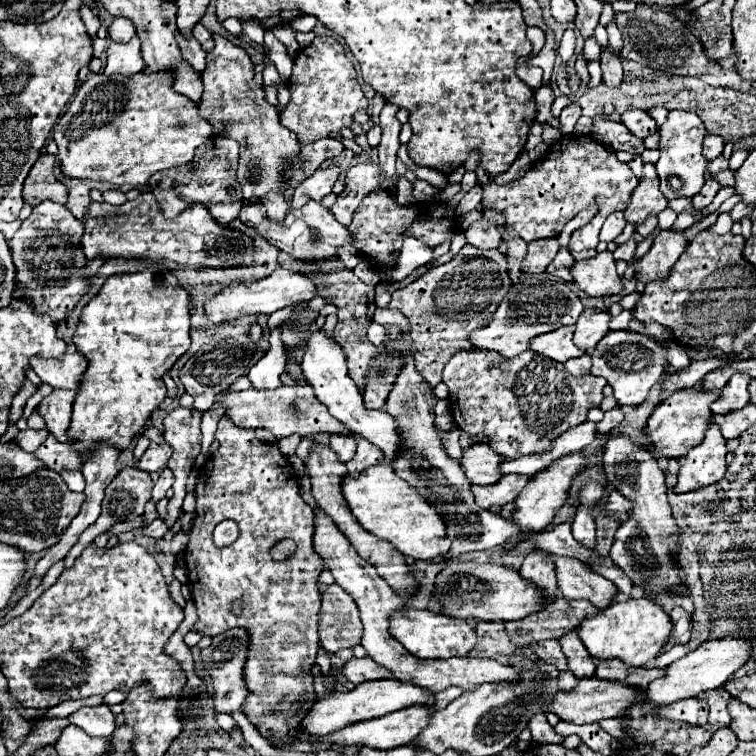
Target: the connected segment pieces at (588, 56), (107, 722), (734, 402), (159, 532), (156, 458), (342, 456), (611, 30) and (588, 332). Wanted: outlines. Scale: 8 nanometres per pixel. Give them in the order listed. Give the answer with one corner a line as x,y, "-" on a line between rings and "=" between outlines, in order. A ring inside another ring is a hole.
589,39
589,43
585,43
585,47
583,47
583,59
585,59
585,63
601,59
601,49
599,49
599,45
597,45
595,39
=
107,705
99,707
83,707
69,715
69,721
81,727
91,737
109,737
115,731
115,715
=
735,373
729,379
729,383
721,389
719,399
715,403
711,403
711,413
725,415
725,413
731,413
731,411
737,411
737,409
745,407
749,403
749,391
747,391
749,381
751,379
747,375
=
157,517
153,523
149,523
149,525
145,525
145,527
143,527
141,535
145,535
145,537
153,537
153,539
163,539
167,531
169,531
169,529
167,529
165,521
=
151,443
149,449
143,453
143,457
137,461
137,469
149,471
149,473
161,471
167,465
169,457
171,457
171,447
167,443
161,443
161,445
=
353,433
353,435
345,435
345,437
333,435
329,447
337,453
337,459
339,459
341,463
347,463
347,461
351,461
353,455
355,455
355,443
357,443
357,435
355,435
355,433
=
611,21
607,25
607,33
609,33
609,47
613,49
613,53
620,54
621,49
623,49
623,39
621,39
621,33
619,33
615,21
=
597,309
583,311
579,315
577,325
575,325
575,335
573,335
575,345
583,353
589,353
591,349
595,349
595,345
609,331
609,319
611,319
609,313
603,313
603,311
597,311

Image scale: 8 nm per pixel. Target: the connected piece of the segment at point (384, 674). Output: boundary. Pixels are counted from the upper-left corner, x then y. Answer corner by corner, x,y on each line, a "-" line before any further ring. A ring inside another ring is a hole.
371,657
363,659
353,659
349,661
341,673
355,685
365,683
365,681
375,681
375,679
393,679
393,673
381,665
377,665

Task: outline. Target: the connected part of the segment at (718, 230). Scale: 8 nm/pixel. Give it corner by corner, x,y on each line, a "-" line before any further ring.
722,213
718,216
718,219
714,225
709,227
710,230
718,235
724,235
731,231
733,221
731,219
730,213

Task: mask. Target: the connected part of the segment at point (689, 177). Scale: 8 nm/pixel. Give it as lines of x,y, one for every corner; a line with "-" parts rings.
669,111
667,121
659,125
659,151
661,157
657,161
657,173
661,181
661,193
671,201
677,197
693,197
701,191
705,183
707,161
703,157
703,137
707,135
701,119
689,111

